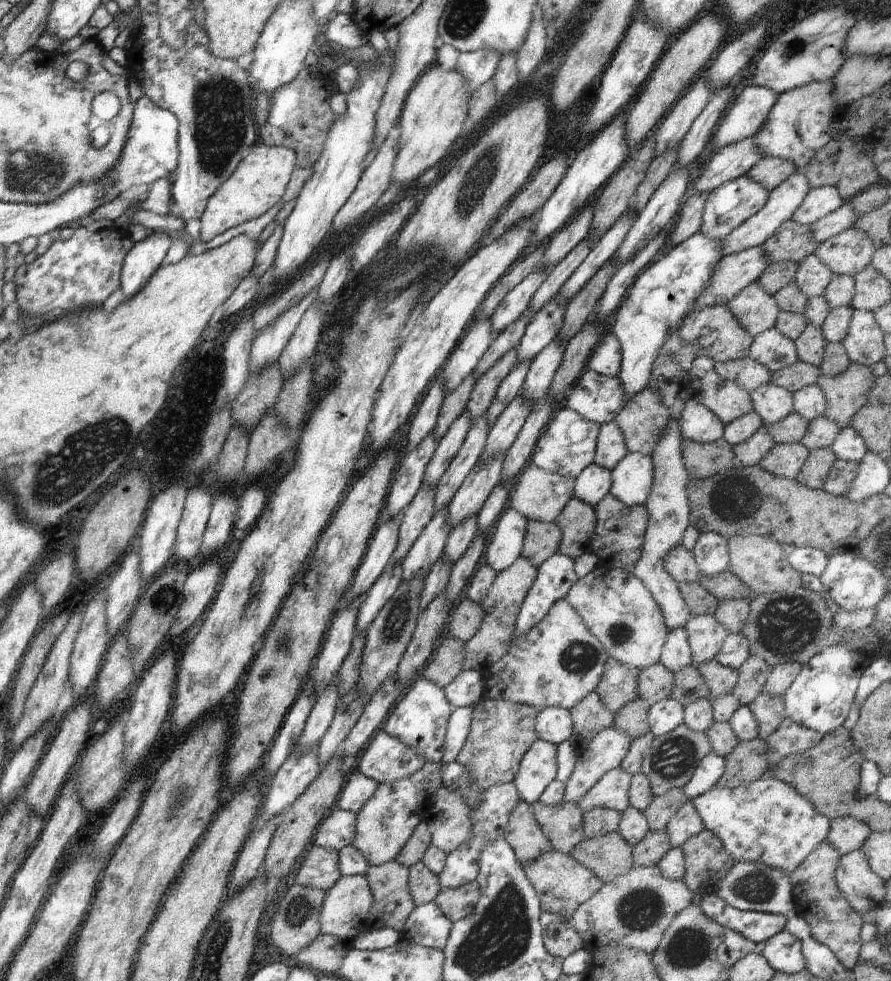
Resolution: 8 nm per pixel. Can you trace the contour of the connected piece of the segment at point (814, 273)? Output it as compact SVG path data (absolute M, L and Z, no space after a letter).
M810 254L798 262L798 268L796 286L807 298L823 296L833 274L828 266L816 254Z

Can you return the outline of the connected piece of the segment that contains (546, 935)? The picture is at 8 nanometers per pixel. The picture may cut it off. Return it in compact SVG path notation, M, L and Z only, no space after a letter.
M542 911L540 924L544 924L544 920L548 922L546 926L542 926L543 943L552 956L564 960L574 952L586 948L585 942L573 929L571 923L563 921L558 914Z

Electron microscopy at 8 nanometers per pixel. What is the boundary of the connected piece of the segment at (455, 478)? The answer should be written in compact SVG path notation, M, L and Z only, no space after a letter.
M486 414L478 420L474 420L471 424L458 454L452 459L452 462L448 465L448 470L444 472L437 484L433 512L438 512L444 506L449 505L452 497L456 494L458 488L462 486L462 482L466 480L466 476L470 474L470 470L474 468L480 455L484 452L490 429Z

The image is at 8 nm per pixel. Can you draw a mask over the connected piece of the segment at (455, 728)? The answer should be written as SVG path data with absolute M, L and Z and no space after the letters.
M474 705L456 707L450 714L445 732L442 765L454 763L464 744L466 744L473 708Z

